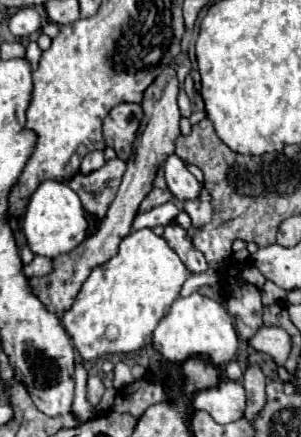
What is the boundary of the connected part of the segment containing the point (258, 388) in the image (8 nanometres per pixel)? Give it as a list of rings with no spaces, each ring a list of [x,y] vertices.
[[[247,366],[245,370],[245,390],[247,390],[247,410],[245,416],[253,420],[265,406],[265,374],[259,366]]]

